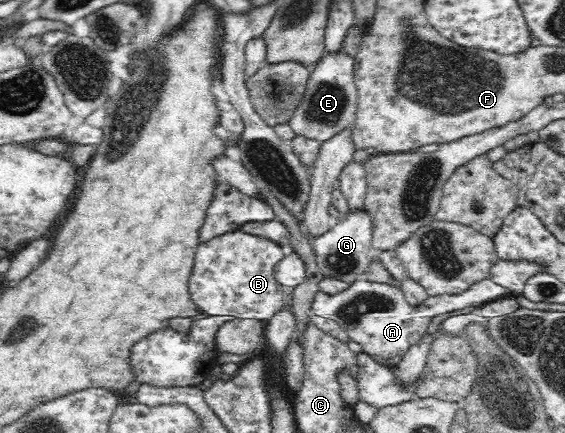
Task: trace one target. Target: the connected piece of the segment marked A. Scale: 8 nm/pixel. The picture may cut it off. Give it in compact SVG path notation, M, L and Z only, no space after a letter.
M357 279L344 292L329 295L318 291L313 298L312 314L335 321L347 331L350 338L362 346L365 354L369 354L382 366L396 366L408 349L424 338L426 329L432 319L447 312L462 312L465 308L476 308L483 304L508 297L508 289L496 284L492 279L474 283L461 293L453 295L429 295L418 306L409 303L400 287L388 282L370 282L366 279Z

